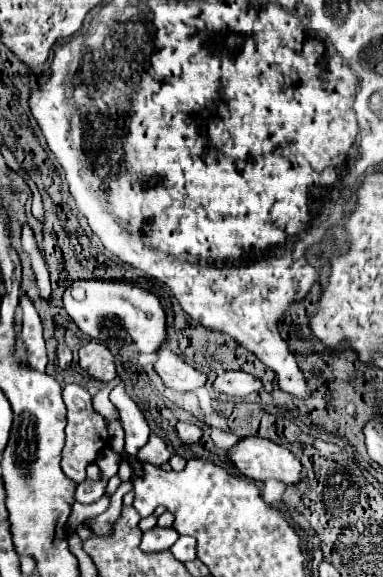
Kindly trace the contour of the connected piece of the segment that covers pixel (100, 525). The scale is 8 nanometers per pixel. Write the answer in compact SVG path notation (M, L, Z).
M122 482L116 492L111 496L108 509L102 515L98 515L98 517L88 519L88 523L94 529L94 535L108 537L112 533L112 525L118 521L118 517L122 513L123 497L132 490L132 483Z

